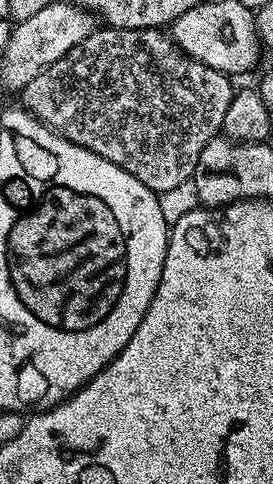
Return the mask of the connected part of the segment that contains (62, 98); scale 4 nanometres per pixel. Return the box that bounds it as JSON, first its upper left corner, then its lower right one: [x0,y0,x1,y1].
[21,26,237,191]

